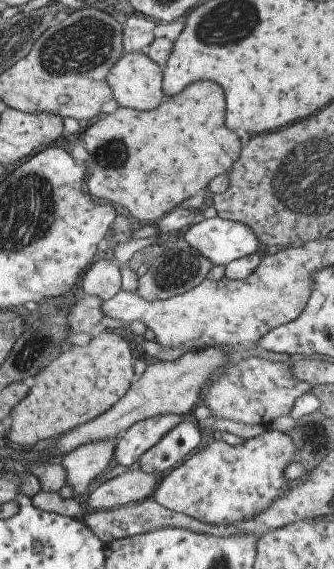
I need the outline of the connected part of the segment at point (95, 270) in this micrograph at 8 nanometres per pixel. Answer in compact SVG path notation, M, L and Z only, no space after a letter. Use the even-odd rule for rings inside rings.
M101 259L91 264L80 280L85 296L107 301L120 291L118 266L110 259Z

